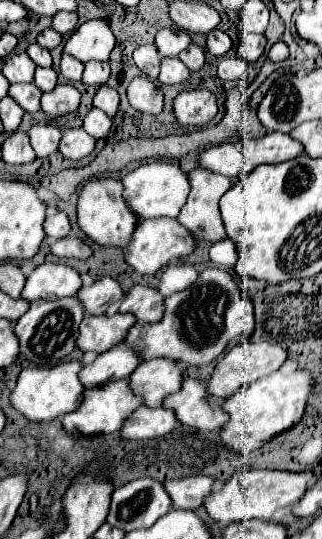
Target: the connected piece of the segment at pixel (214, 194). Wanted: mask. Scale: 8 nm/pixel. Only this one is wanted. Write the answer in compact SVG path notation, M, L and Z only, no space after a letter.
M194 169L188 173L192 191L182 207L178 221L190 229L196 243L220 241L226 237L224 221L218 201L232 187L232 181L208 169Z

